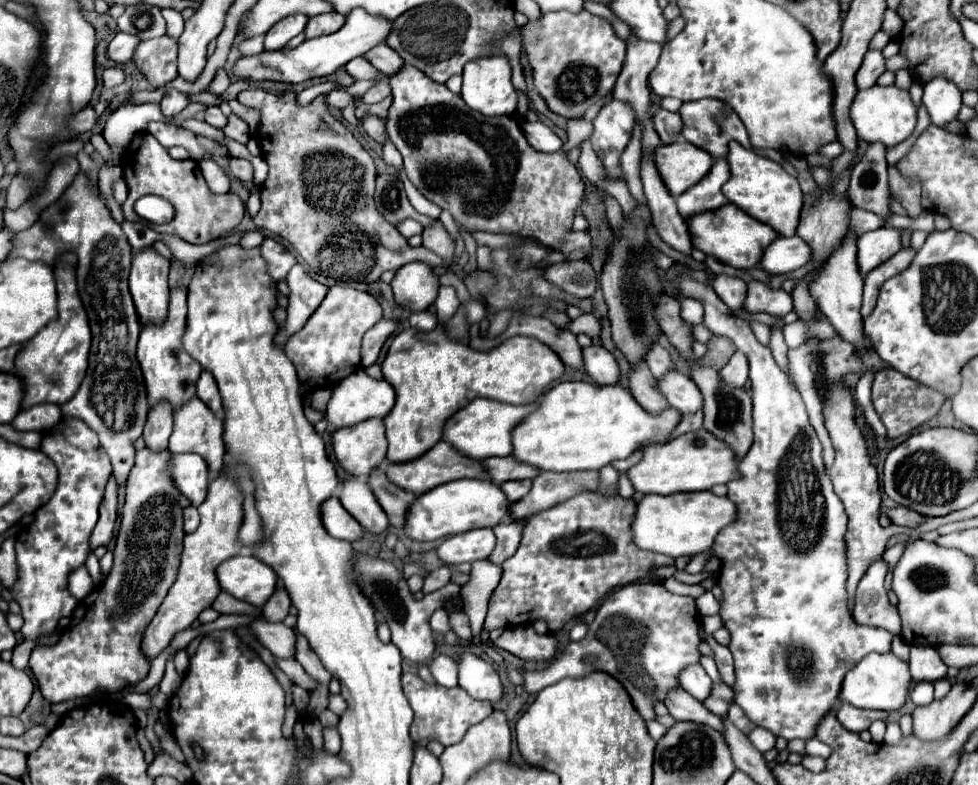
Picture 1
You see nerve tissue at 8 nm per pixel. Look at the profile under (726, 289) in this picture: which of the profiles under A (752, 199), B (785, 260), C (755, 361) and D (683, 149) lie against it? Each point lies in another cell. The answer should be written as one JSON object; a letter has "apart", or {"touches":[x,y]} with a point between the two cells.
{"A":"apart","B":"apart","C":{"touches":[720,299]},"D":"apart"}

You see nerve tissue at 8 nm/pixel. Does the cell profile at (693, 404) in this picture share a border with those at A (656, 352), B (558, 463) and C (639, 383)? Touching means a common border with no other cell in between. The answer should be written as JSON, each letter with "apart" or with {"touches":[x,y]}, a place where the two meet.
{"A":{"touches":[666,373]},"B":{"touches":[676,410]},"C":{"touches":[663,394]}}

